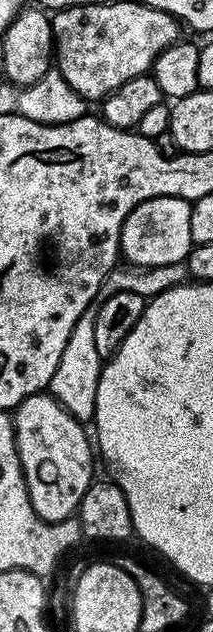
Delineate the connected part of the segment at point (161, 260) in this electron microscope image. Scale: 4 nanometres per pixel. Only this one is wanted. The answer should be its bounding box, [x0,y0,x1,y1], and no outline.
[120,195,194,267]

